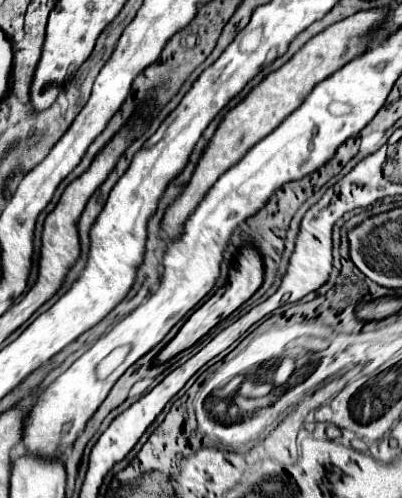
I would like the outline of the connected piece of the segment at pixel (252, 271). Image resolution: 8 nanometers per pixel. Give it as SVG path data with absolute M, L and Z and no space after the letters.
M245 247L245 249L239 253L239 257L237 257L237 269L231 269L231 271L229 271L227 283L225 283L209 301L205 301L205 303L185 321L185 325L179 329L179 333L173 337L173 341L167 343L167 345L159 351L159 355L155 357L153 365L163 365L163 363L171 361L175 355L179 355L179 353L183 353L185 349L193 347L193 345L195 345L203 335L207 335L219 321L223 321L225 317L229 317L241 303L245 303L245 301L261 287L261 283L263 283L263 263L261 263L261 255L257 255L257 251L255 251L253 247Z

